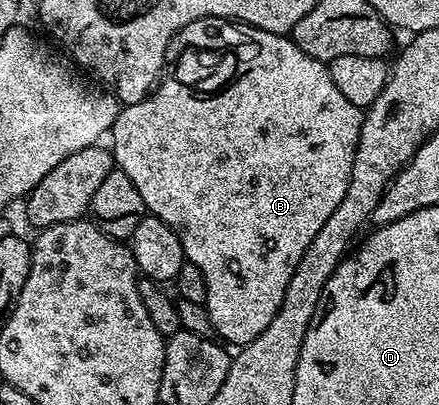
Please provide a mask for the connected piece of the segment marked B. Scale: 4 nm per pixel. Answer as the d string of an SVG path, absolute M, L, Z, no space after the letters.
M255 29L253 40L255 46L249 51L249 64L239 79L232 80L223 87L221 96L209 96L205 100L195 102L195 98L191 98L191 94L183 90L183 86L164 77L143 100L132 106L123 106L109 131L109 146L115 155L115 165L125 172L125 176L129 176L129 180L133 180L137 192L141 192L141 200L145 200L147 205L147 214L165 220L165 224L169 224L169 228L173 228L173 232L177 232L181 240L184 259L201 268L201 276L205 276L207 289L207 312L214 326L214 333L224 343L252 342L281 308L281 300L285 296L289 276L293 276L293 268L297 268L297 260L301 260L313 236L321 232L321 224L329 220L333 208L341 204L341 196L345 196L345 188L351 179L355 159L355 145L363 123L360 107L341 96L337 84L333 84L330 69L313 56L301 52L301 48L297 48L297 44L291 41L288 35Z

